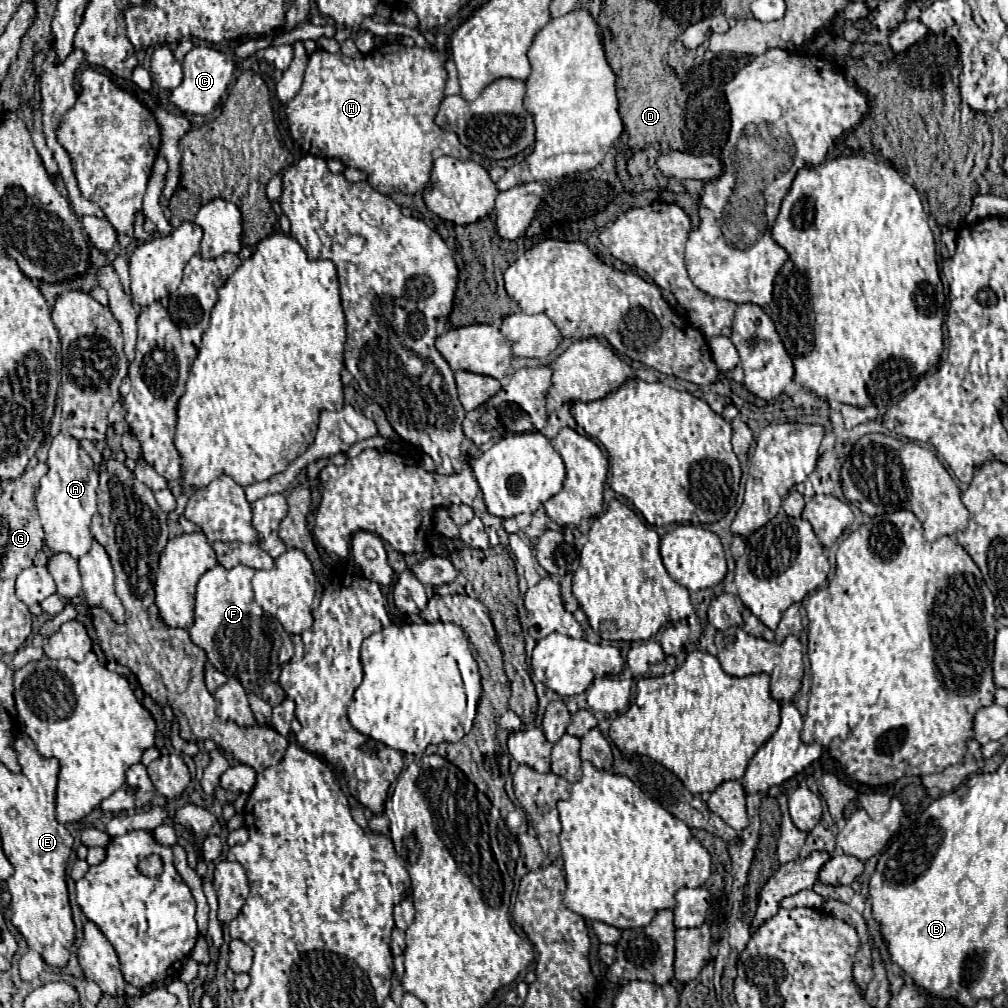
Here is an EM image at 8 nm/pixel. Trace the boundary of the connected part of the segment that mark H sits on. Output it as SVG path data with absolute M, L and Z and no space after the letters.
M382 43L360 59L352 59L342 53L328 53L324 49L314 51L308 59L300 93L286 105L290 133L302 149L322 159L340 159L346 167L364 169L368 173L368 183L384 195L390 195L394 189L408 195L424 191L436 157L450 155L456 159L468 159L468 149L458 141L458 137L444 131L434 121L444 99L448 79L444 63L448 61L450 51L400 45L402 43Z

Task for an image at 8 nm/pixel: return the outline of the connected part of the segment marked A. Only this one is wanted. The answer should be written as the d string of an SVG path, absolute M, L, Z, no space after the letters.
M56 435L48 453L48 473L40 479L40 489L36 493L36 507L44 527L44 541L52 553L68 553L74 559L86 555L92 547L90 521L96 515L96 487L98 473L86 451L78 447L78 441L68 435Z

